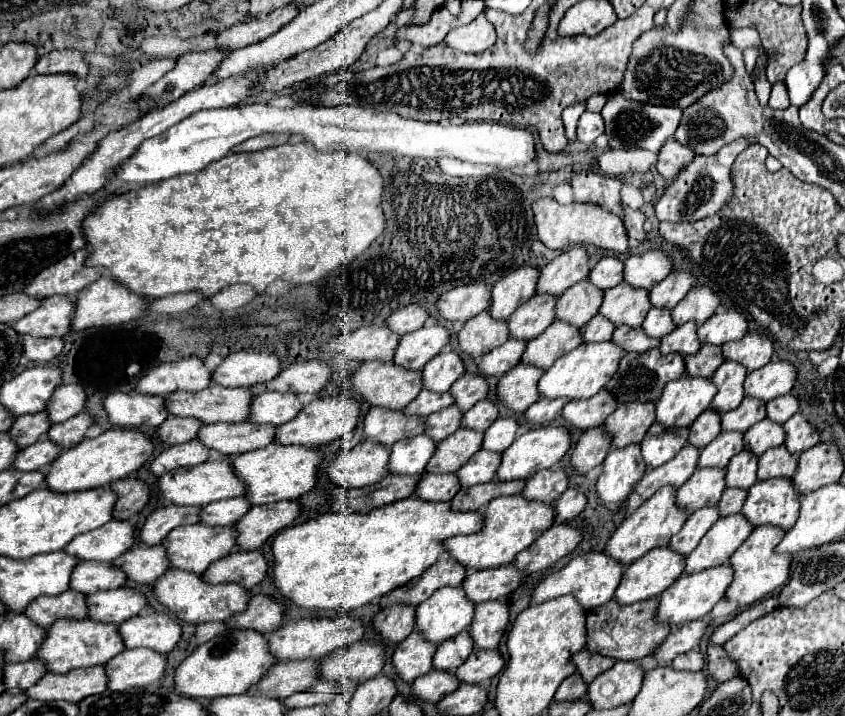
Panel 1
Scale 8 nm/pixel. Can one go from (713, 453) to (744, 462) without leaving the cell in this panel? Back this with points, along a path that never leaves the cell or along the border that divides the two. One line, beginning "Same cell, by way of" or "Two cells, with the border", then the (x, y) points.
Two cells, with the border (727, 467), (727, 465), (730, 463), (730, 460), (734, 456), (736, 456), (736, 454), (739, 454), (740, 452), (742, 452), (742, 450), (745, 449)

